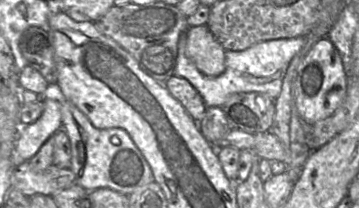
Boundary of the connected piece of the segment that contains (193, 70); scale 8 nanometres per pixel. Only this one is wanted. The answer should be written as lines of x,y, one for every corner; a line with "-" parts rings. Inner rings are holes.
187,31
180,36
177,64
174,75
187,79
200,93
207,108
221,107
227,99
236,93
258,92
268,95
274,101
279,97
283,79
291,60
305,45
305,36
290,39
276,39
257,43
244,51
225,51
226,69
217,77
206,76
186,55

